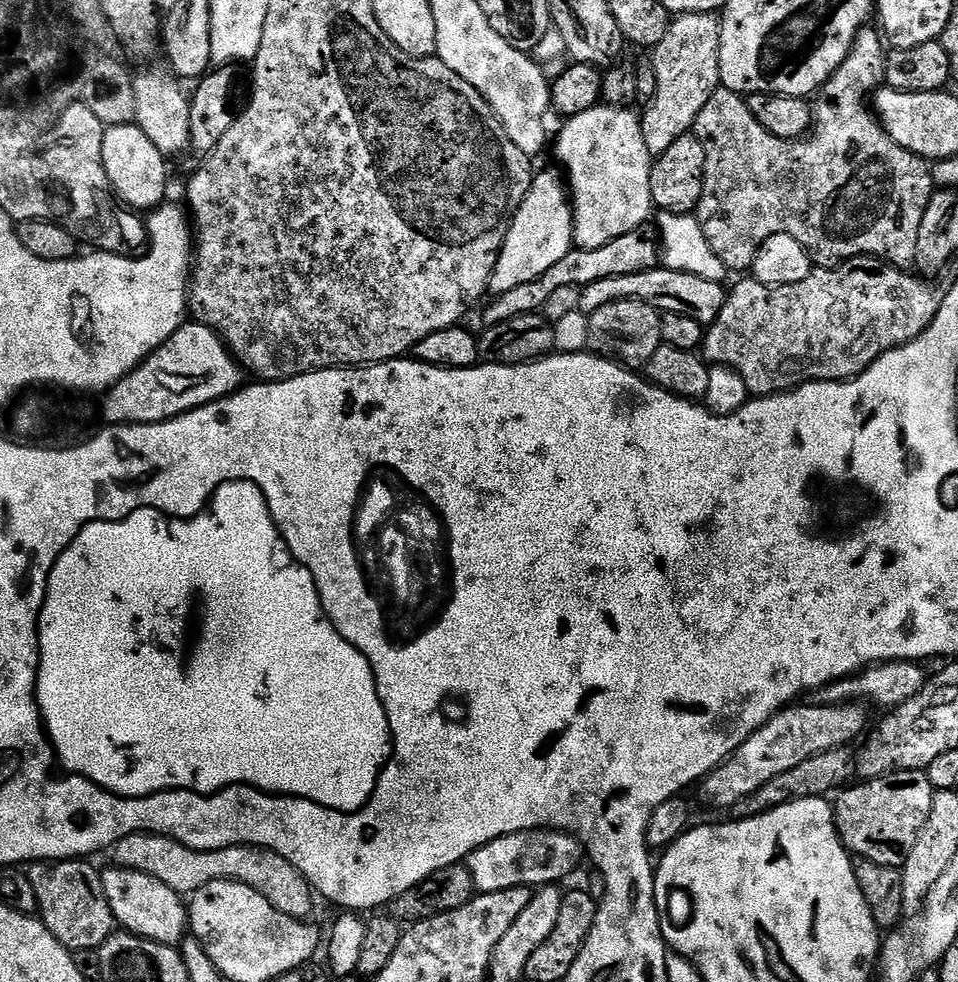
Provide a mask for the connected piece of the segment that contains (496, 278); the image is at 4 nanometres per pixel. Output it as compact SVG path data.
M537 171L533 175L532 185L522 202L522 206L514 214L512 224L508 227L508 233L504 239L500 257L494 266L494 274L492 275L492 283L490 285L491 291L496 296L501 296L506 294L506 290L515 290L518 286L523 286L526 282L546 274L546 270L550 270L550 266L555 266L556 263L562 262L562 258L566 258L566 254L572 251L573 247L572 205L569 193L566 191L561 177L559 180L552 172Z

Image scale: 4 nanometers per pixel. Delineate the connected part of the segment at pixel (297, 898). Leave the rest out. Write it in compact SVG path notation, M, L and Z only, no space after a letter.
M135 832L113 844L110 855L112 855L111 863L115 867L150 874L158 878L158 882L166 882L170 890L181 894L197 892L202 886L215 880L236 880L262 894L262 898L266 898L270 906L282 910L282 914L290 914L295 920L307 921L308 915L312 912L314 889L308 879L293 864L286 862L286 858L268 848L241 846L199 852L187 848L185 844L173 840L171 836L159 836L153 832Z

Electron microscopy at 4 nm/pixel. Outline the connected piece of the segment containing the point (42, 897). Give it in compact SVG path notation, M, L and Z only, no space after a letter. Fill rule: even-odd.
M81 858L49 863L31 869L30 879L36 891L39 919L73 953L98 950L117 931L118 925L110 910L106 890L102 886L101 869Z

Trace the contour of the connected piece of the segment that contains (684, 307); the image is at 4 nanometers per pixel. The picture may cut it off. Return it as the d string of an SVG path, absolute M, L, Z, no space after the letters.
M657 266L638 274L622 274L614 278L602 278L598 282L590 282L585 288L580 289L580 311L591 314L594 310L602 310L602 306L610 306L610 302L641 300L650 306L654 306L659 313L673 312L674 314L686 314L690 318L694 318L694 322L707 326L718 318L718 314L722 314L722 306L728 297L728 292L724 287L725 285L719 280L698 278L698 274L675 272L669 268Z

